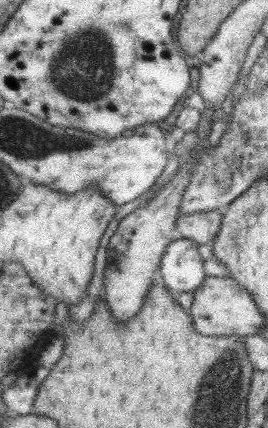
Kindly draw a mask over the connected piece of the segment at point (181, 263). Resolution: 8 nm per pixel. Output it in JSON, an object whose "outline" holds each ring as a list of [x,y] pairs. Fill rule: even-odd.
{"outline":[[[187,238],[171,240],[160,259],[159,273],[162,285],[172,295],[197,289],[205,279],[204,260],[201,259],[194,241]]]}

